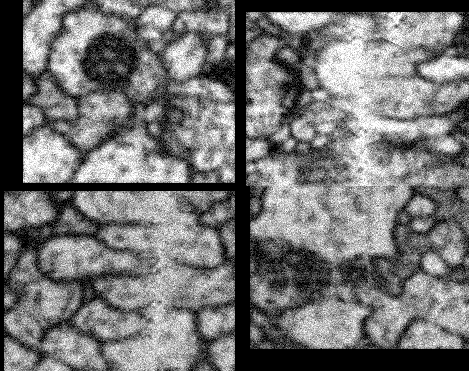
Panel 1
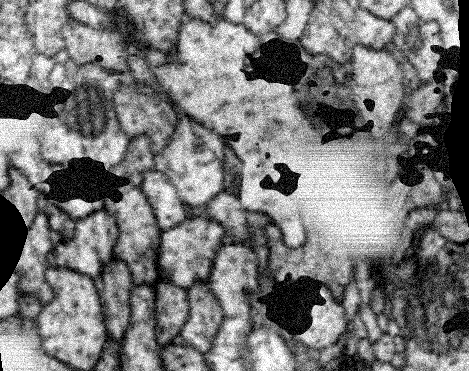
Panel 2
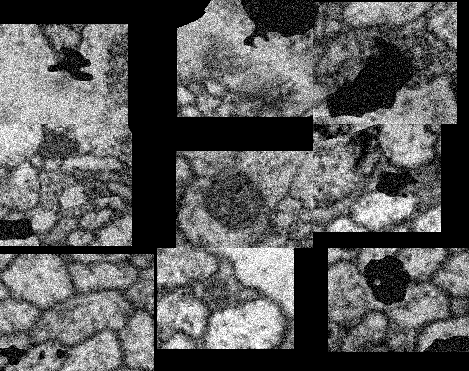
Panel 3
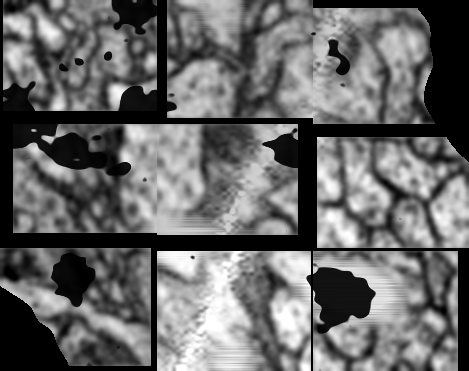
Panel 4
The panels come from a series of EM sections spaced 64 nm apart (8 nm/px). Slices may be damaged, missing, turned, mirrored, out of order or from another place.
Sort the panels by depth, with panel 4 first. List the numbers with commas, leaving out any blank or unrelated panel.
4, 2, 1, 3

